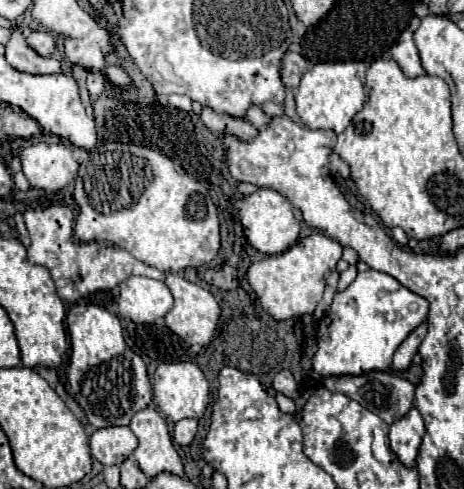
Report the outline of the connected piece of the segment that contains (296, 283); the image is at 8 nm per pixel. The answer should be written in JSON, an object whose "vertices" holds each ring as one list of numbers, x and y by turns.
{"vertices":[[315,230,311,236,303,238,287,252,253,262,247,270,247,282,257,296,257,302,277,322,289,320,293,316,313,314,317,302,323,296,325,278,335,270,335,264,339,262,341,252,343,248,337,240]]}

